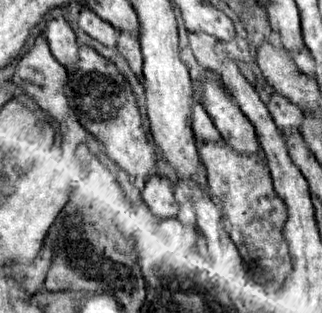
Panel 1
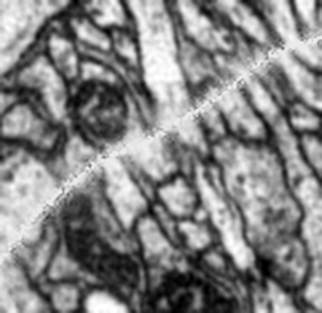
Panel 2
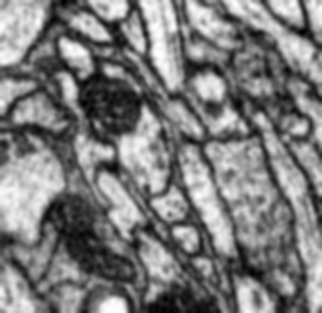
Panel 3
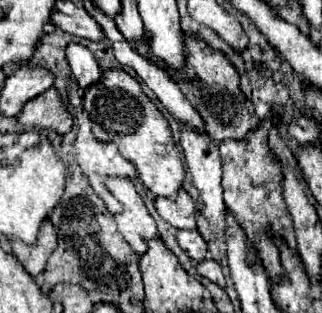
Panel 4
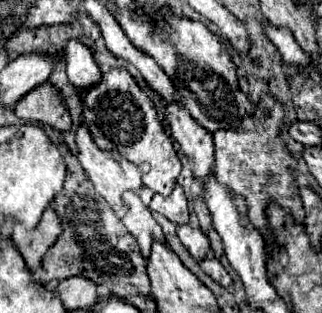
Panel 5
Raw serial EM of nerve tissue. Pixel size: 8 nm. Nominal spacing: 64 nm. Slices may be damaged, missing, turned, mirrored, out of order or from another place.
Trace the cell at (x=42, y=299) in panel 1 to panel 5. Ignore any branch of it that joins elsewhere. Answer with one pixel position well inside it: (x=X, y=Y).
(x=79, y=295)

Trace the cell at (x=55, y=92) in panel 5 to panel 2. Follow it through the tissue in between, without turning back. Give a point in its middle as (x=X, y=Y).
(x=22, y=124)

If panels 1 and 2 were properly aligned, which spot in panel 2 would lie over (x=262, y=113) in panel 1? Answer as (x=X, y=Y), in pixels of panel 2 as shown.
(x=275, y=113)

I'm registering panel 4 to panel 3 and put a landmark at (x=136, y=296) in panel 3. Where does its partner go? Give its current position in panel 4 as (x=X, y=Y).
(x=131, y=307)

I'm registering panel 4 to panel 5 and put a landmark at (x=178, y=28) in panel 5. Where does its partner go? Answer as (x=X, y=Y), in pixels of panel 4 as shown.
(x=181, y=36)

